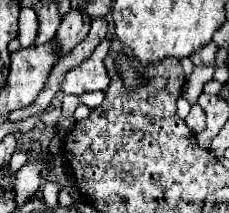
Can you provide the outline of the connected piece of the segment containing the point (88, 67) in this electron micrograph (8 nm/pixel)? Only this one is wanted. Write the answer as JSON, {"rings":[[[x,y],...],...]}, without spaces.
{"rings":[[[102,39],[102,43],[94,49],[94,53],[86,61],[82,61],[78,67],[74,67],[72,71],[66,73],[66,77],[62,81],[62,91],[82,95],[88,91],[106,89],[110,83],[108,71],[104,67],[104,59],[106,59],[108,51],[110,51],[110,41]]]}

